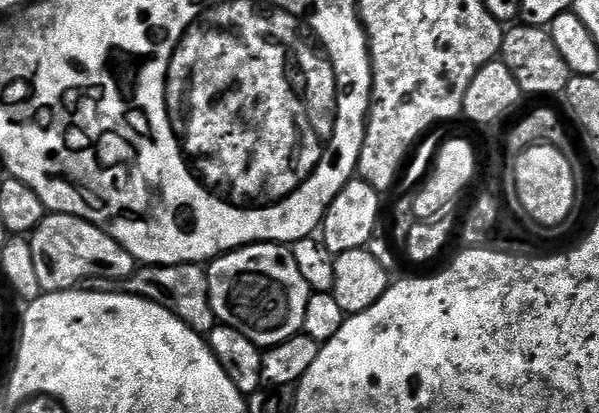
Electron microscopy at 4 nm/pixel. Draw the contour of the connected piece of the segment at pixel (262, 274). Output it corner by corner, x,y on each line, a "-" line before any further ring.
275,242
247,244
245,248
236,248
223,256
217,256
207,265
206,271
210,286
210,302
214,306
214,314
219,323
228,324
234,330
242,330
242,334
246,334
246,338
250,338
250,342
254,342
262,350
303,333
310,289
306,278
302,278
294,262
291,247

